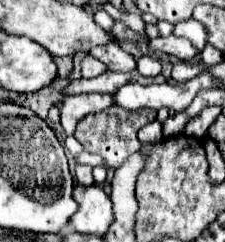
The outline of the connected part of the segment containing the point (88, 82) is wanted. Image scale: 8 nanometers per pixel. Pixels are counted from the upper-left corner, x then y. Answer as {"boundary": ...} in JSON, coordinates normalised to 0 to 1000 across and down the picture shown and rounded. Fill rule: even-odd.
{"boundary":[[[609,285],[556,302],[471,293],[418,322],[356,322],[347,331],[316,335],[284,372],[284,388],[293,397],[409,380],[502,388],[564,339],[671,351],[742,343],[742,326],[724,314],[724,306],[707,306],[693,318],[644,318],[622,310]]]}

